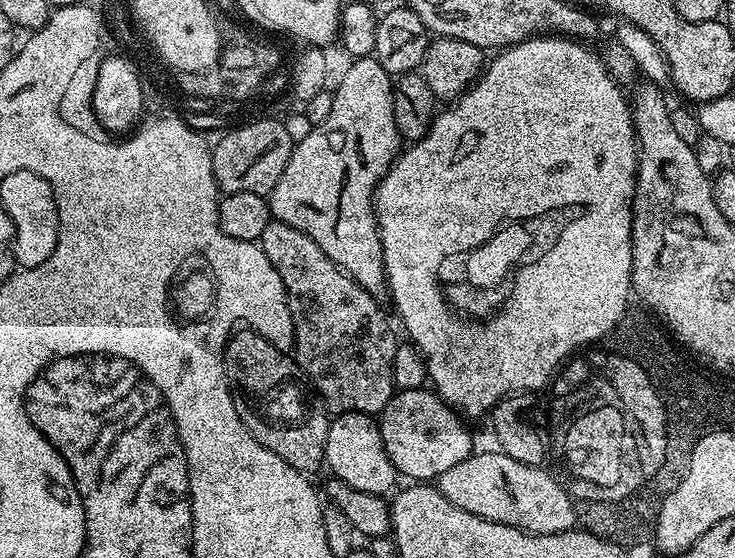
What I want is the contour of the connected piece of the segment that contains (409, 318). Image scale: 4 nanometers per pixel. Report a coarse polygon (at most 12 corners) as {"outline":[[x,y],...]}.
{"outline":[[537,34],[376,188],[386,292],[469,417],[613,333],[638,145]]}

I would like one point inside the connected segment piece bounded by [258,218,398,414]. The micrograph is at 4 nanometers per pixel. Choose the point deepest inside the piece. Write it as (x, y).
(344, 344)

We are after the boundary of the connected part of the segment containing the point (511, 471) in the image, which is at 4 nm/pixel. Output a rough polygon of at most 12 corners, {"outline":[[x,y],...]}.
{"outline":[[476,450],[439,476],[454,506],[534,534],[573,531],[544,471]]}

